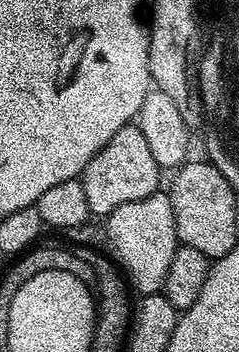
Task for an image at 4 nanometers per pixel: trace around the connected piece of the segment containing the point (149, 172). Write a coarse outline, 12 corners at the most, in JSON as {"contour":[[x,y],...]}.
{"contour":[[138,124],[119,129],[83,169],[92,215],[160,189]]}

